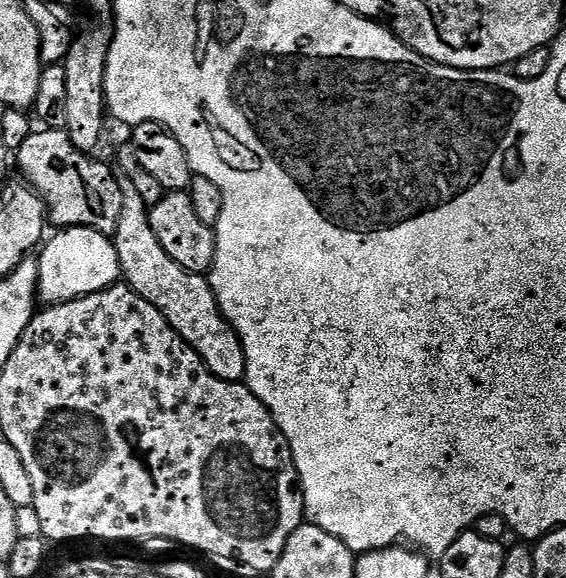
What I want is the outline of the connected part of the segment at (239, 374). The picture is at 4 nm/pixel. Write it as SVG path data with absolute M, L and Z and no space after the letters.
M122 211L111 239L121 264L124 283L138 292L142 301L150 309L156 310L161 319L169 323L197 351L211 374L215 374L220 380L244 381L245 355L241 340L221 315L208 279L204 275L183 270L179 262L169 257L167 250L159 246L159 238L155 238L144 211Z

